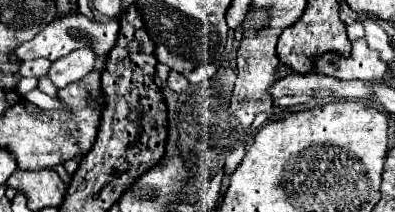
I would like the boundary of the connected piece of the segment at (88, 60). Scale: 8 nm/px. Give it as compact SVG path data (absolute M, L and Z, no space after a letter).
M83 47L65 55L63 59L53 61L49 69L49 79L53 81L55 87L67 87L69 83L83 79L93 69L93 65L95 65L93 49Z

